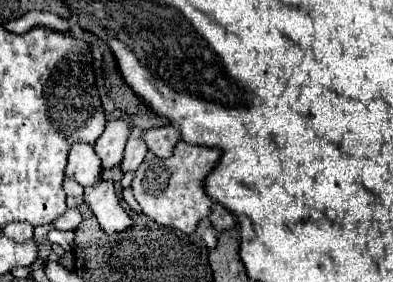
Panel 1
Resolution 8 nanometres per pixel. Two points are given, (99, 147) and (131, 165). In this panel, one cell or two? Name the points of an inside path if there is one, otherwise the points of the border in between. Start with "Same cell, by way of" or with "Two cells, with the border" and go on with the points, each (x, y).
Two cells, with the border (120, 165), (121, 161), (123, 160), (123, 153), (129, 135), (131, 134), (131, 129)

